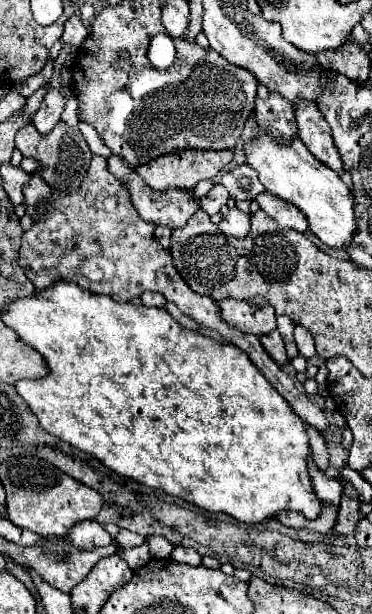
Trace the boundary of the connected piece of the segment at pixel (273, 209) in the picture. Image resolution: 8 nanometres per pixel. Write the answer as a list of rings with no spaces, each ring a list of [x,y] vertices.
[[[269,192],[259,194],[257,204],[261,206],[261,210],[265,214],[269,214],[273,220],[277,220],[277,224],[281,224],[283,228],[293,228],[299,232],[307,230],[307,220],[303,216],[303,212],[299,212],[299,208],[295,208],[293,204],[287,204],[275,196],[271,196]]]

